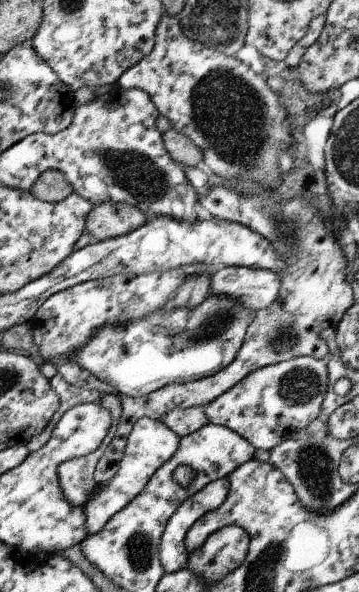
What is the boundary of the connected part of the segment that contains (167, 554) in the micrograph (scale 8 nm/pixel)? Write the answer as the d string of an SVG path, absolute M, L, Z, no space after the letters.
M227 477L215 480L185 500L170 517L161 536L159 552L166 572L173 573L185 568L188 556L185 538L189 528L202 515L218 508L228 493Z

